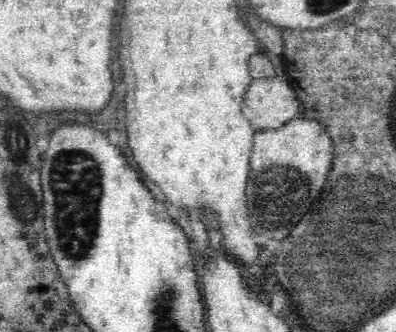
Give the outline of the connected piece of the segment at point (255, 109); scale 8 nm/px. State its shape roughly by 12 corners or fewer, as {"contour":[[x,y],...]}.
{"contour":[[286,77],[253,80],[243,114],[256,132],[302,115]]}

